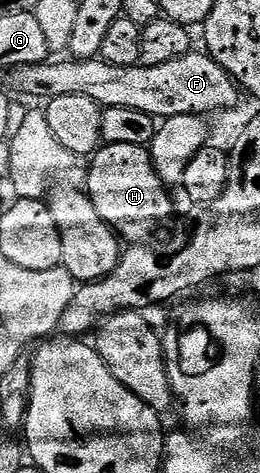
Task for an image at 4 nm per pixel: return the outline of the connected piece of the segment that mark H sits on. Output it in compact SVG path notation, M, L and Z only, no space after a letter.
M103 144L95 151L90 159L85 179L85 192L93 200L93 208L97 208L97 213L101 220L105 220L111 225L116 235L122 236L128 243L139 244L155 230L155 222L163 218L171 210L171 198L168 187L161 180L161 176L155 171L155 165L151 159L151 151L146 146L137 144Z

